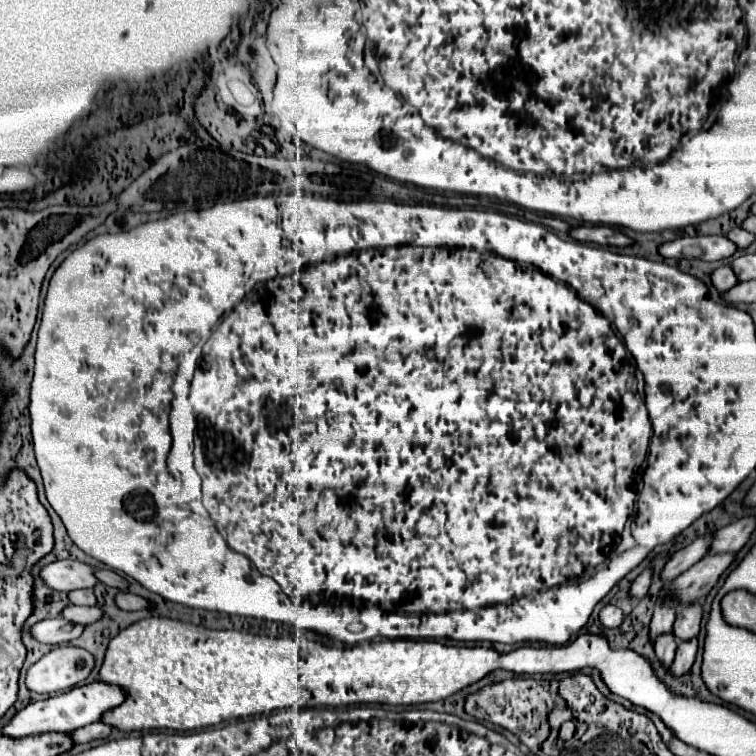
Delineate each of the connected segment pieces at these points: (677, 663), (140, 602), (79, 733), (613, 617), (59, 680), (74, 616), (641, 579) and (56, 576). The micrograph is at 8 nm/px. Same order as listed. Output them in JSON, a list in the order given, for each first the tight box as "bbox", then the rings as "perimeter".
[{"bbox":[671,639,697,675],"perimeter":[[[697,639],[681,641],[679,647],[677,647],[677,655],[675,655],[675,661],[671,665],[671,671],[675,675],[687,673],[691,669],[693,661],[695,661],[695,655],[697,655]]]},{"bbox":[115,591,151,611],"perimeter":[[[127,591],[117,593],[115,603],[117,603],[121,609],[125,609],[125,611],[141,611],[141,609],[149,609],[149,607],[151,607],[151,603],[149,603],[147,599],[139,597],[139,595],[133,595],[133,593],[127,593]]]},{"bbox":[71,721,115,743],"perimeter":[[[99,721],[99,723],[95,723],[95,725],[87,725],[87,727],[81,727],[81,729],[73,731],[71,737],[73,737],[75,743],[91,743],[91,741],[109,737],[113,731],[115,731],[113,725],[107,725],[107,723]]]},{"bbox":[599,605,623,629],"perimeter":[[[607,605],[607,607],[601,609],[599,619],[601,619],[601,623],[603,623],[607,629],[615,629],[615,627],[619,627],[621,621],[623,621],[623,611],[621,611],[619,607],[615,607],[615,605]]]},{"bbox":[27,645,95,693],"perimeter":[[[63,645],[43,655],[27,671],[27,687],[35,693],[61,693],[83,683],[95,667],[95,657],[81,647]]]},{"bbox":[61,605,103,625],"perimeter":[[[69,605],[67,609],[63,609],[61,617],[79,623],[79,625],[91,625],[95,621],[99,621],[103,617],[103,609],[99,607],[77,607],[77,605]]]},{"bbox":[631,569,653,599],"perimeter":[[[645,569],[631,585],[631,597],[633,599],[641,599],[643,595],[647,595],[649,591],[649,585],[651,585],[651,577],[653,577],[653,571],[651,569]]]},{"bbox":[41,559,99,593],"perimeter":[[[69,559],[47,565],[41,571],[41,577],[51,589],[63,593],[75,589],[93,589],[99,583],[99,579],[95,577],[95,569],[91,565],[81,561],[69,561]]]}]

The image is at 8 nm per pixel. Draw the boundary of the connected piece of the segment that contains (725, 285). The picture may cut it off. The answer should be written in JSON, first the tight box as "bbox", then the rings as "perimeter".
{"bbox":[711,267,739,293],"perimeter":[[[719,267],[719,269],[715,269],[713,275],[711,275],[711,279],[713,279],[713,285],[717,287],[719,293],[725,293],[725,291],[733,289],[733,285],[739,283],[739,279],[737,279],[737,275],[735,275],[735,271],[731,267]]]}

